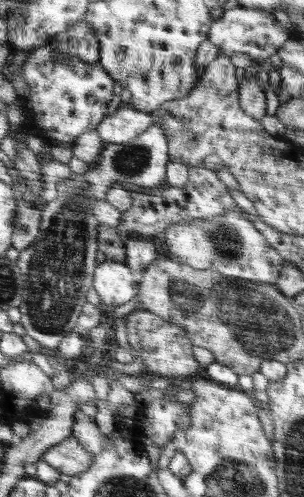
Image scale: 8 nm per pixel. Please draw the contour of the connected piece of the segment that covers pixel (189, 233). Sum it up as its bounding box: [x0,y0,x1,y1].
[164,211,284,283]

